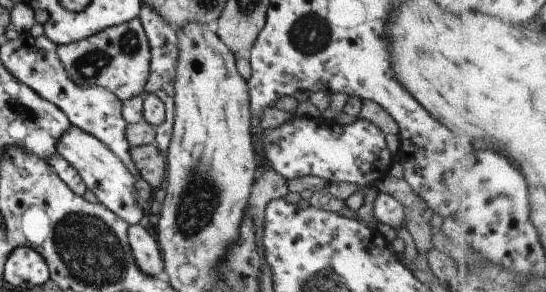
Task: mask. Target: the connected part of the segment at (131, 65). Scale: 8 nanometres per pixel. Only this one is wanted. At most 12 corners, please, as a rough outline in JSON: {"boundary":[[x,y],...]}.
{"boundary":[[139,18],[57,47],[78,87],[143,96],[151,49]]}

